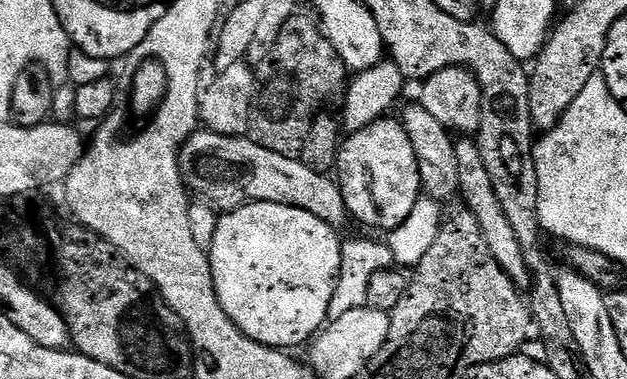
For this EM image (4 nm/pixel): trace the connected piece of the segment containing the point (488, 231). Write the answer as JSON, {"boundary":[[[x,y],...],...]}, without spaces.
{"boundary":[[[463,137],[456,142],[455,148],[457,149],[458,194],[464,201],[462,204],[466,210],[471,211],[477,217],[478,224],[481,225],[482,237],[491,251],[491,256],[497,261],[497,265],[501,265],[501,269],[505,269],[505,273],[515,282],[516,287],[526,288],[532,282],[531,274],[523,260],[521,246],[517,243],[513,227],[509,225],[508,218],[505,217],[500,202],[497,201],[493,183],[489,179],[489,173],[486,172],[484,161],[481,159],[478,142],[472,138]]]}

